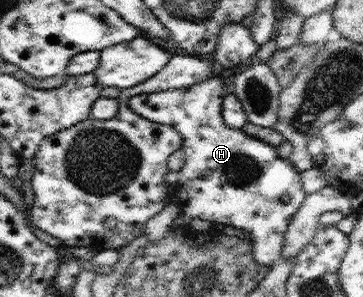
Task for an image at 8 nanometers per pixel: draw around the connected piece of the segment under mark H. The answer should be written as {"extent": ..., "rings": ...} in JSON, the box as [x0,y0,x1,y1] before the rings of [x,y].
{"extent":[129,73,307,266],"rings":[[[221,73],[188,88],[134,95],[129,104],[136,114],[174,128],[182,135],[185,163],[173,187],[181,212],[193,219],[231,225],[249,232],[254,236],[251,241],[254,259],[272,266],[282,256],[284,233],[307,194],[302,188],[302,176],[290,158],[280,157],[276,147],[248,137],[242,128],[226,126],[221,110],[224,97],[230,91],[231,86]]]}

